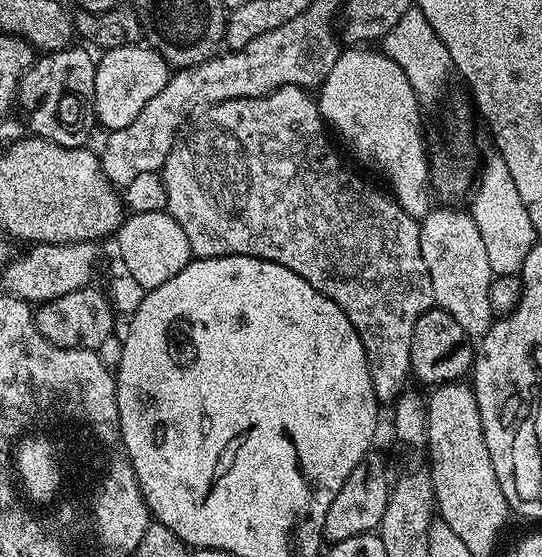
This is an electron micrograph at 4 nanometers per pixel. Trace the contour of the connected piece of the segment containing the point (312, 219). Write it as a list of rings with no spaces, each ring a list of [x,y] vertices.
[[[281,86],[277,90],[272,90],[271,93],[263,95],[262,98],[240,98],[230,102],[220,102],[217,106],[207,108],[202,114],[198,114],[196,118],[192,119],[188,129],[173,143],[165,165],[159,171],[167,188],[165,210],[183,228],[184,235],[187,236],[191,246],[193,258],[251,256],[252,258],[271,260],[275,264],[283,264],[283,268],[291,268],[291,272],[303,276],[303,280],[307,280],[307,284],[311,284],[311,288],[315,288],[331,300],[335,300],[335,304],[339,304],[339,308],[343,308],[347,320],[351,320],[355,332],[359,332],[359,340],[363,344],[365,355],[369,357],[369,371],[378,403],[393,404],[405,393],[407,390],[405,381],[410,381],[411,378],[411,340],[415,324],[419,320],[419,316],[423,316],[435,306],[431,276],[427,272],[427,264],[423,260],[423,252],[419,248],[421,227],[418,219],[409,215],[399,205],[392,193],[386,192],[384,189],[381,191],[379,187],[372,186],[367,179],[360,178],[355,171],[345,167],[344,160],[337,155],[336,148],[329,143],[329,138],[325,135],[327,123],[321,116],[321,107],[315,101],[314,95],[312,98],[309,94],[312,93],[308,89],[299,86]]]

